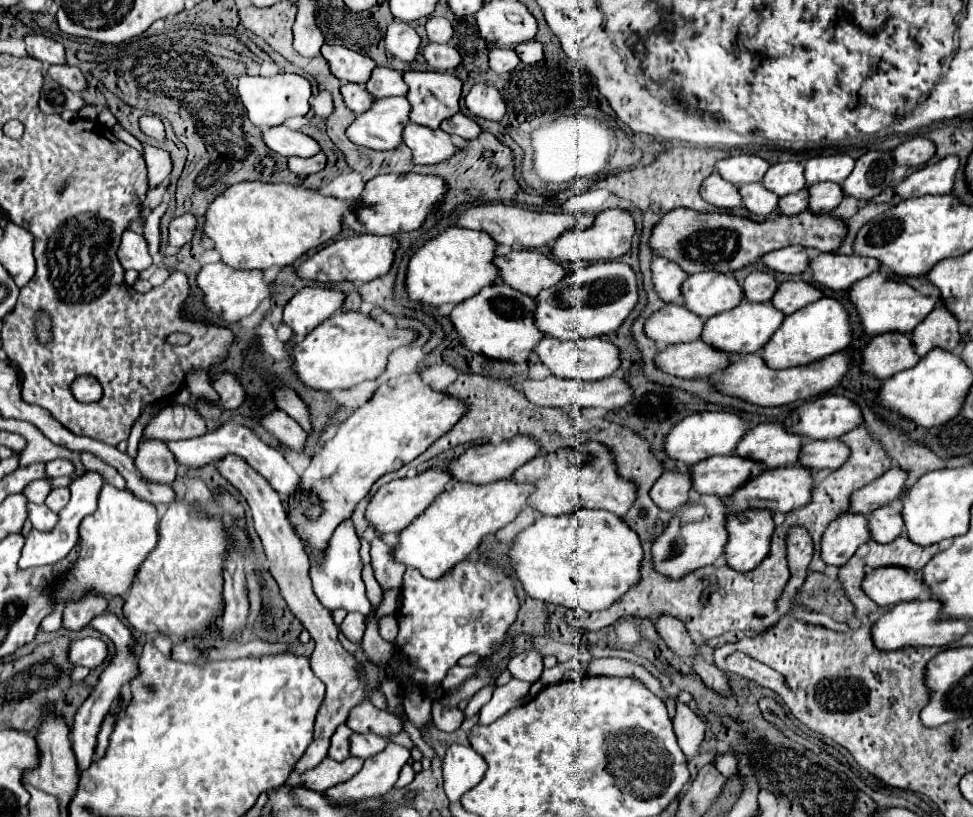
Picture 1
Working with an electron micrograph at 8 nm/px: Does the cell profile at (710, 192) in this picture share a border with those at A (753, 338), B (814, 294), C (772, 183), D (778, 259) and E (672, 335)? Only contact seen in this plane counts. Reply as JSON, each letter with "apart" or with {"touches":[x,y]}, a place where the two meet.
{"A":"apart","B":"apart","C":"apart","D":"apart","E":"apart"}

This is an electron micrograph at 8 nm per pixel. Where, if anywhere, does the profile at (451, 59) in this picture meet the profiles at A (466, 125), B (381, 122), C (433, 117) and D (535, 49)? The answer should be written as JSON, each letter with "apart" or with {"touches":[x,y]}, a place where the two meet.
{"A":"apart","B":"apart","C":{"touches":[441,71]},"D":"apart"}

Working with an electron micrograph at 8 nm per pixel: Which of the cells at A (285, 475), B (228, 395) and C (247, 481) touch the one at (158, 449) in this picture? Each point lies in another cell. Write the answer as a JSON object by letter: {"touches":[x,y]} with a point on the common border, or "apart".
{"A":{"touches":[172,454]},"B":"apart","C":"apart"}

